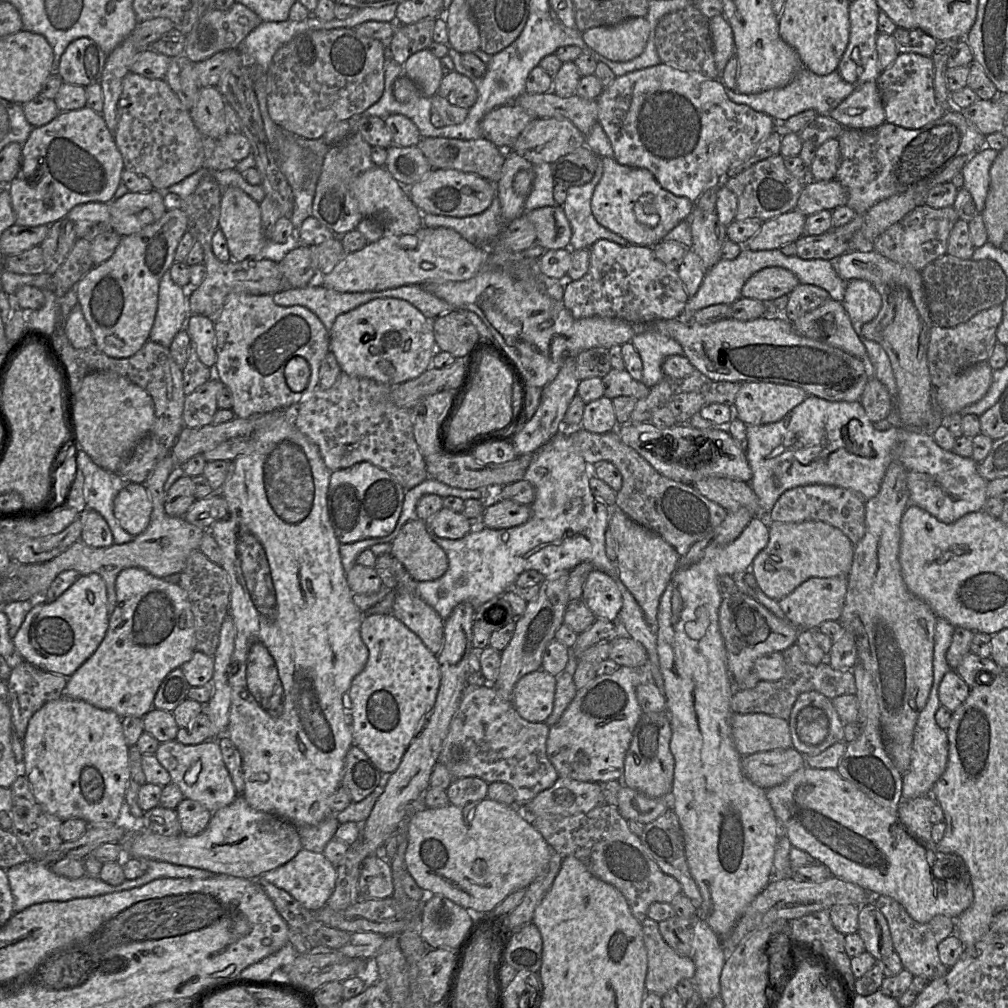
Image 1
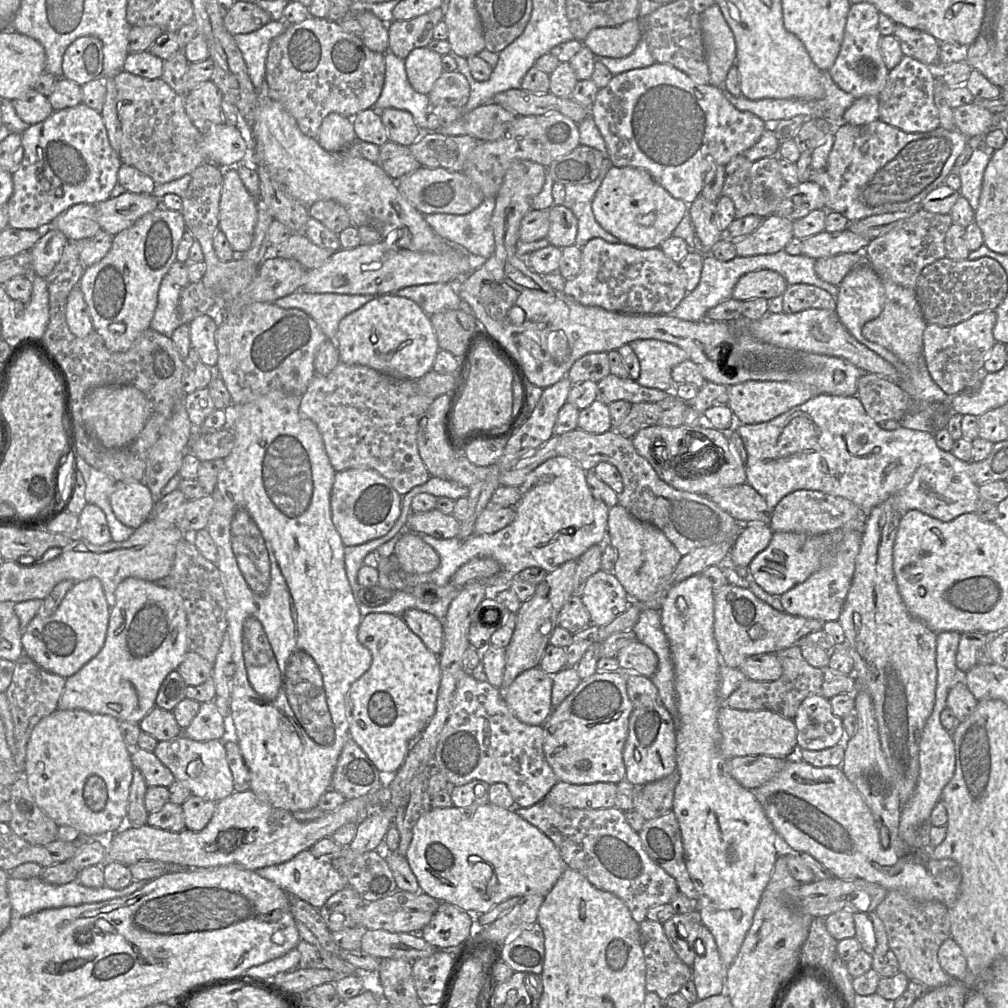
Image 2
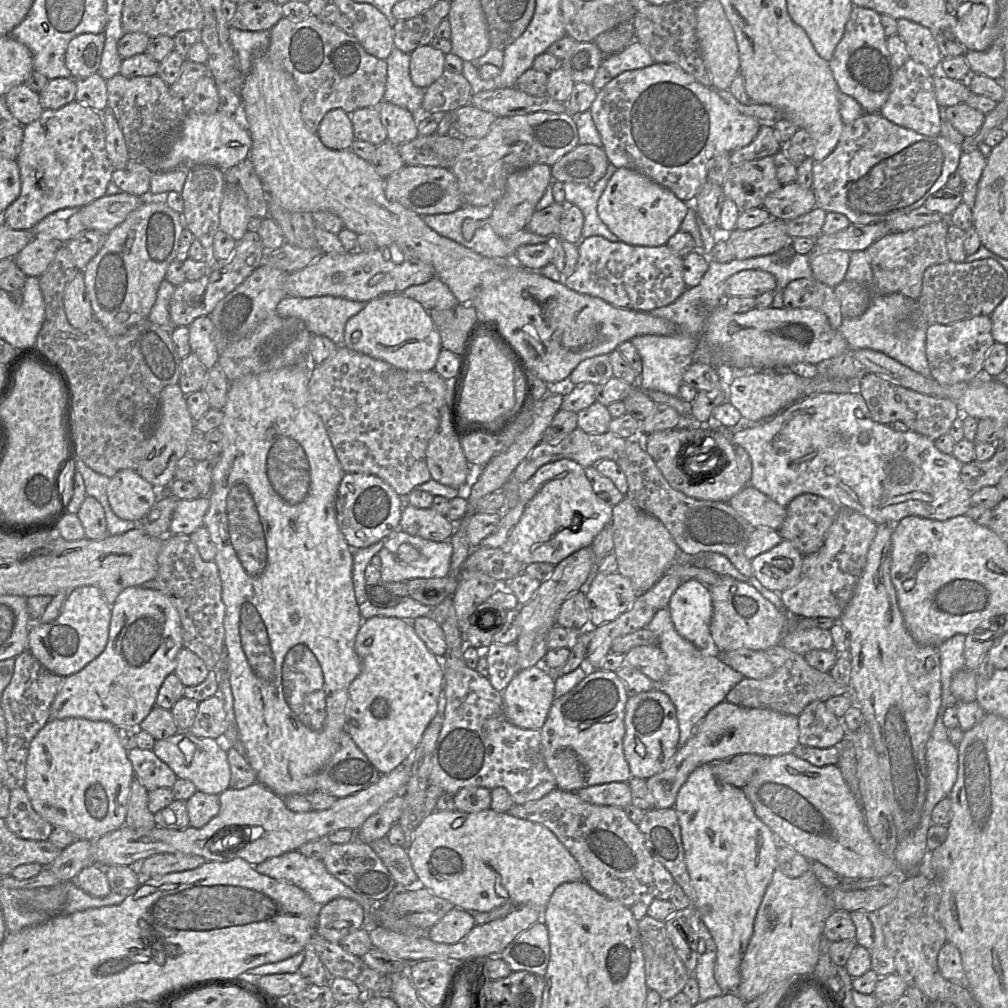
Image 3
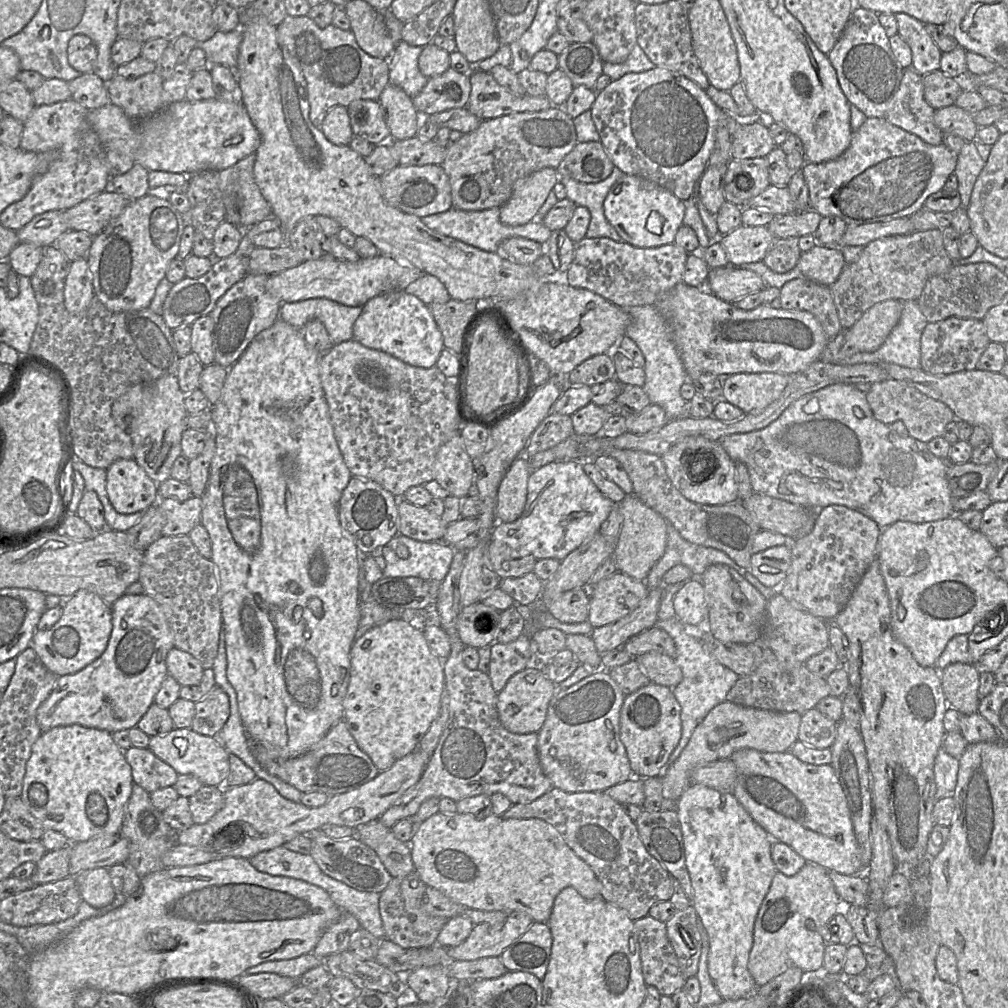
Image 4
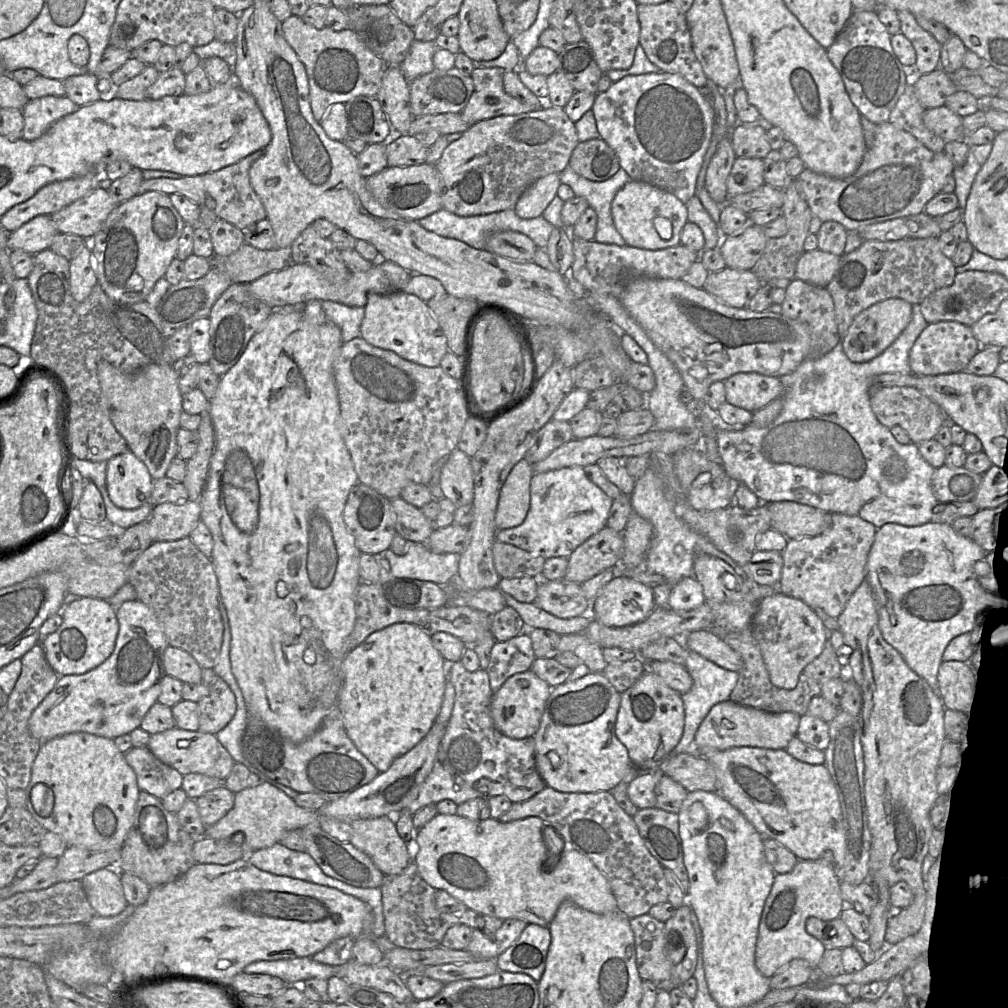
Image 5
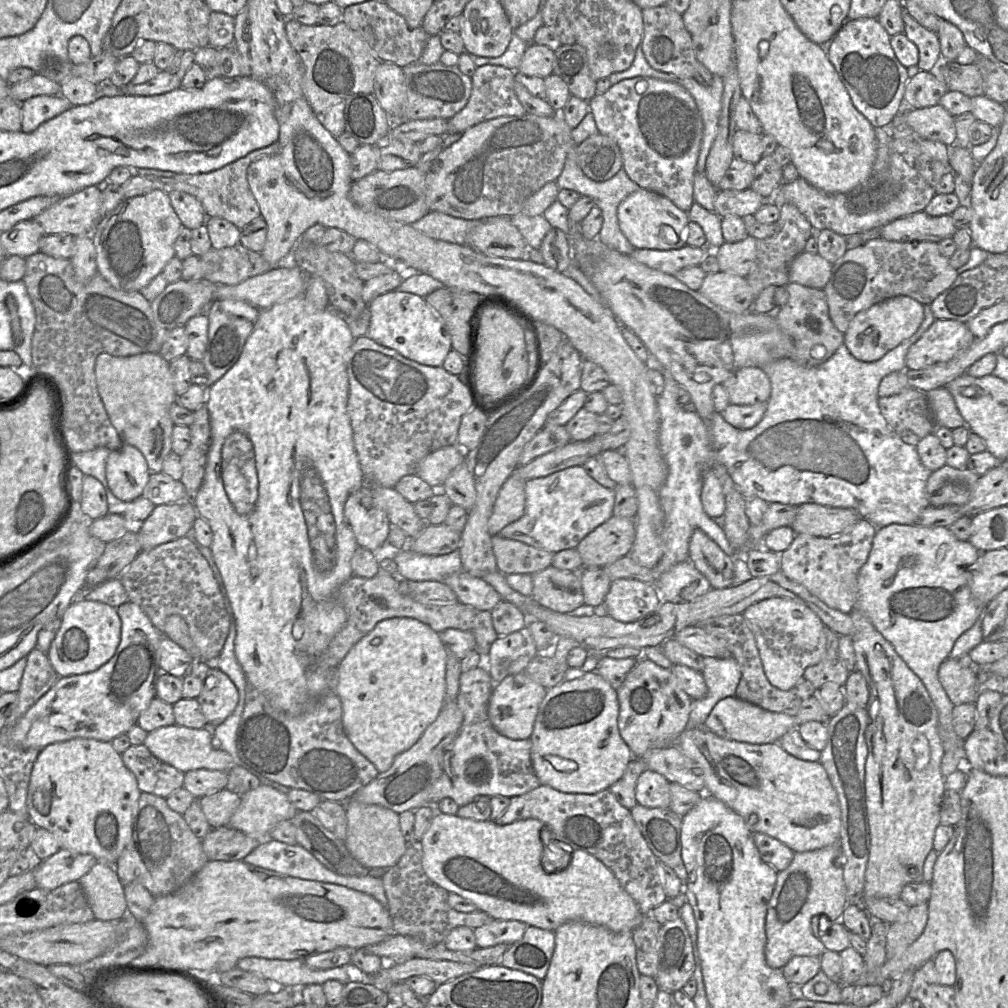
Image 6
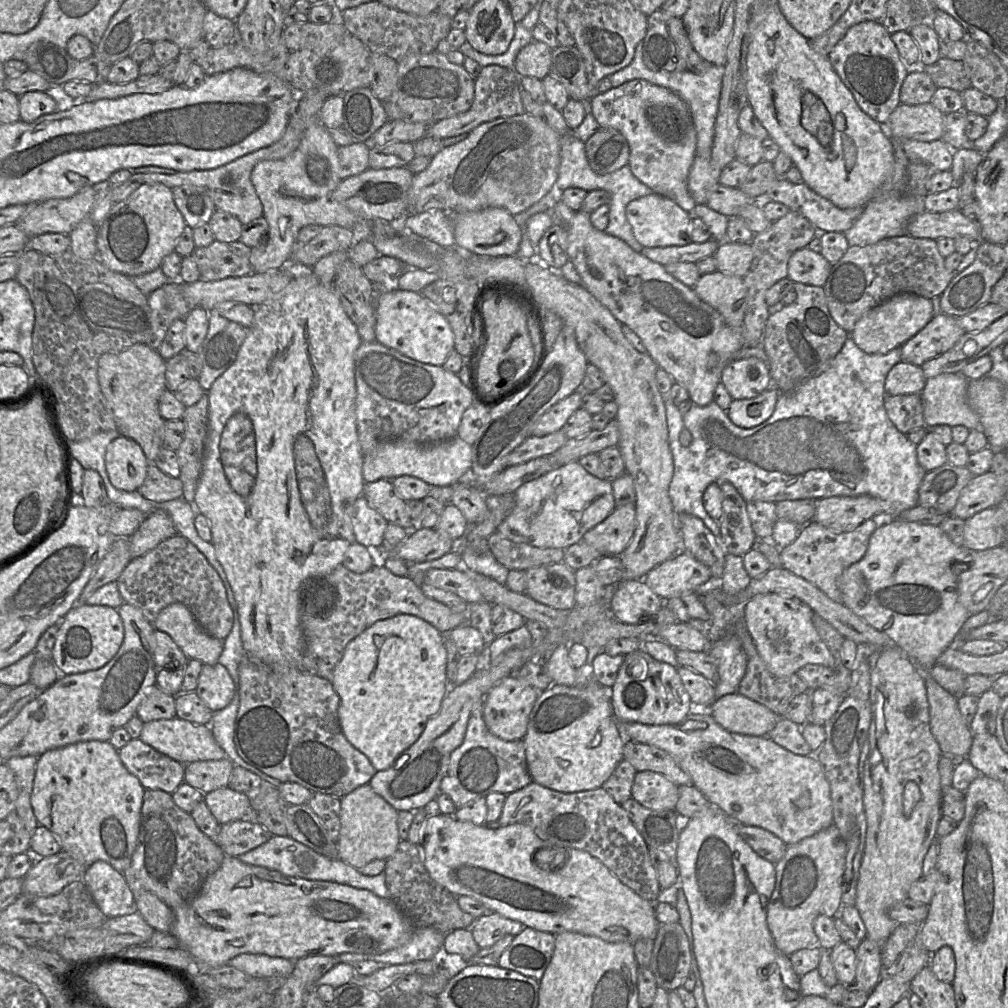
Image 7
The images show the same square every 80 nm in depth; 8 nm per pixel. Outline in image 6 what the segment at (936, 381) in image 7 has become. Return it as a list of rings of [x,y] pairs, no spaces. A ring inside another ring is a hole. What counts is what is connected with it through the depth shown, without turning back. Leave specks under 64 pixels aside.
[[[945,386],[930,390],[926,395],[937,426],[944,426],[950,430],[966,426],[953,396]]]

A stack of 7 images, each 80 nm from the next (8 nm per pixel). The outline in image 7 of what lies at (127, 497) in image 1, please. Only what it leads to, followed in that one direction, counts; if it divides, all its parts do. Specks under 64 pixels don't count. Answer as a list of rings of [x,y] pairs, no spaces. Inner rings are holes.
[[[119,435],[106,448],[105,466],[116,489],[137,491],[145,481],[148,465],[142,448],[130,438]]]

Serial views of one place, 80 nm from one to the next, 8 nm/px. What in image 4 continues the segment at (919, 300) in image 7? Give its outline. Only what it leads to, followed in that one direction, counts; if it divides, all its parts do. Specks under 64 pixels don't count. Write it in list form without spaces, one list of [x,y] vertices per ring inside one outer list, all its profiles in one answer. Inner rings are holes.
[[[885,300],[868,309],[849,330],[844,331],[845,342],[836,355],[835,363],[837,365],[846,365],[844,360],[854,354],[876,351],[898,324],[901,313],[902,301],[899,300]]]

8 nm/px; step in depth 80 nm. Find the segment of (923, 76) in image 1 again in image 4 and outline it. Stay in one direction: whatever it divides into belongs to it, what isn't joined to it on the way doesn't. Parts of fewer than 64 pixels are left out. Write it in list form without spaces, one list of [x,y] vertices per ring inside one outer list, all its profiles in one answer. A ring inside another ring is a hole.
[[[912,67],[906,68],[885,118],[937,146],[943,143],[943,133],[934,122],[934,113],[935,109],[924,98],[923,76]]]

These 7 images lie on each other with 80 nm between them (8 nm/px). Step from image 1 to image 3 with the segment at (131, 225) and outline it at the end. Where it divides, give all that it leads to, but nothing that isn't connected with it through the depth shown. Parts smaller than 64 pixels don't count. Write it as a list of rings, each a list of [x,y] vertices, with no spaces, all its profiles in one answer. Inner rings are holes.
[[[120,192],[105,195],[80,209],[80,218],[86,230],[109,234],[143,202],[143,198]]]

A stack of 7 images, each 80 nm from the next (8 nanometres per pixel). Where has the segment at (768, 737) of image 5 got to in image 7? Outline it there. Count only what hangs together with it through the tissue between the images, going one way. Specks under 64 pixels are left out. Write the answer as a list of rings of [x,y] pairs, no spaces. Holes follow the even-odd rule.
[[[738,693],[728,694],[711,705],[711,716],[728,732],[765,737],[780,717],[765,706]]]

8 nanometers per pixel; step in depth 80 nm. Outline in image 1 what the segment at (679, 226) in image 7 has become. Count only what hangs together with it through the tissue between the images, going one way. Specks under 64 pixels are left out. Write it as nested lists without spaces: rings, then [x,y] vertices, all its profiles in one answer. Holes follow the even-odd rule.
[[[602,157],[602,164],[603,175],[591,200],[592,213],[600,225],[632,245],[652,247],[678,223],[690,217],[694,203],[665,190],[649,170],[622,165],[614,157]]]

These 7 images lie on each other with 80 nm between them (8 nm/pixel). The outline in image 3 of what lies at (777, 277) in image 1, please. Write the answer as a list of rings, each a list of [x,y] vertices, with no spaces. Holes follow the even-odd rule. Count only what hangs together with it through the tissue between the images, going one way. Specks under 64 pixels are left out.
[[[743,270],[725,282],[726,297],[758,297],[777,290],[776,278],[762,270]]]

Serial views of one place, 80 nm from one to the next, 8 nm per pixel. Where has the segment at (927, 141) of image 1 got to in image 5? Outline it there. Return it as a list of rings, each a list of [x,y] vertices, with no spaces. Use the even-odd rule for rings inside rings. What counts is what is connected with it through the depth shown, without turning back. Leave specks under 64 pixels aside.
[[[887,121],[877,124],[873,143],[867,147],[859,167],[852,175],[835,178],[804,168],[794,181],[813,216],[822,222],[838,222],[848,232],[858,232],[871,224],[925,213],[925,205],[935,195],[941,193],[946,178],[952,174],[954,168],[954,164],[944,151],[929,150],[913,135]]]

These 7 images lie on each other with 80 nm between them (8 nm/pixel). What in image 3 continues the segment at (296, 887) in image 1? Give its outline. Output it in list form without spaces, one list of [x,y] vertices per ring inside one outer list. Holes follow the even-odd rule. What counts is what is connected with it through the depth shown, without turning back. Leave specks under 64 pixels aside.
[[[296,850],[284,853],[277,857],[269,858],[252,866],[254,866],[255,871],[259,874],[292,884],[302,889],[318,906],[323,906],[336,898],[347,898],[357,901],[365,911],[365,926],[374,925],[373,910],[377,903],[373,902],[366,896],[353,891],[351,888],[331,875],[327,871],[322,860],[306,857]]]

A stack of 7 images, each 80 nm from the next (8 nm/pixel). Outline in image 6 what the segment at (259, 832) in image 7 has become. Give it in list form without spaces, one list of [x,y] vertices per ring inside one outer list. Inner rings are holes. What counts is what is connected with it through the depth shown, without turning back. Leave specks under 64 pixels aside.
[[[226,825],[211,829],[201,843],[209,861],[231,862],[243,860],[260,841]]]

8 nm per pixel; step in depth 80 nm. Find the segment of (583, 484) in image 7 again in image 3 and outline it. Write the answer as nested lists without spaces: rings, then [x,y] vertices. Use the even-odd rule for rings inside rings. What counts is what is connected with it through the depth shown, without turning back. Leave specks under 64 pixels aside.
[[[570,459],[557,460],[540,467],[531,478],[519,486],[517,504],[503,511],[497,531],[484,538],[478,547],[499,548],[524,565],[546,562],[556,566],[574,552],[591,547],[596,536],[610,524],[612,510],[613,506],[594,492],[585,469],[580,464]]]

